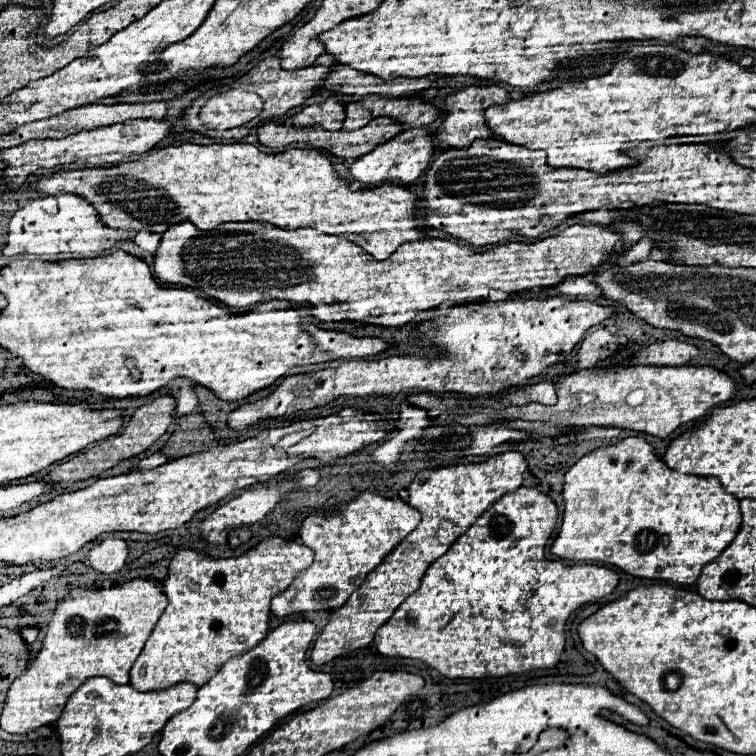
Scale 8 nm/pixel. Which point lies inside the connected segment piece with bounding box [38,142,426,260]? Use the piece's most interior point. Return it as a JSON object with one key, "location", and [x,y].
{"location":[235,182]}

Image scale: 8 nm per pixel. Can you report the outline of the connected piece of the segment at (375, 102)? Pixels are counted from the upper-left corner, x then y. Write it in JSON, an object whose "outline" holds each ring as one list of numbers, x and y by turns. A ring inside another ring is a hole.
{"outline":[[368,96,358,102,350,102,346,106,346,120,342,130,358,130,378,116,390,116,390,98]]}

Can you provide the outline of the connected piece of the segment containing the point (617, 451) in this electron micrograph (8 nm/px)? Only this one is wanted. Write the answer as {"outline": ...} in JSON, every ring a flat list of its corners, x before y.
{"outline":[[630,436,618,444,592,450,566,472,564,518,550,552,560,560,600,562,606,566,616,566,636,578,666,580,676,586,690,586,698,580,702,568,730,546,740,530,740,524,740,502,736,496,724,492,720,480,676,474,674,470,666,468,644,438]]}

